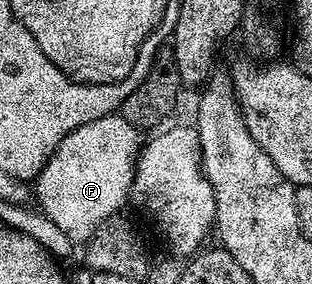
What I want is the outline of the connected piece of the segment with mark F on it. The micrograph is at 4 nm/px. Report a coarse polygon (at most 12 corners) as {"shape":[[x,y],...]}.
{"shape":[[118,112],[65,135],[33,182],[86,243],[132,196],[140,130]]}

